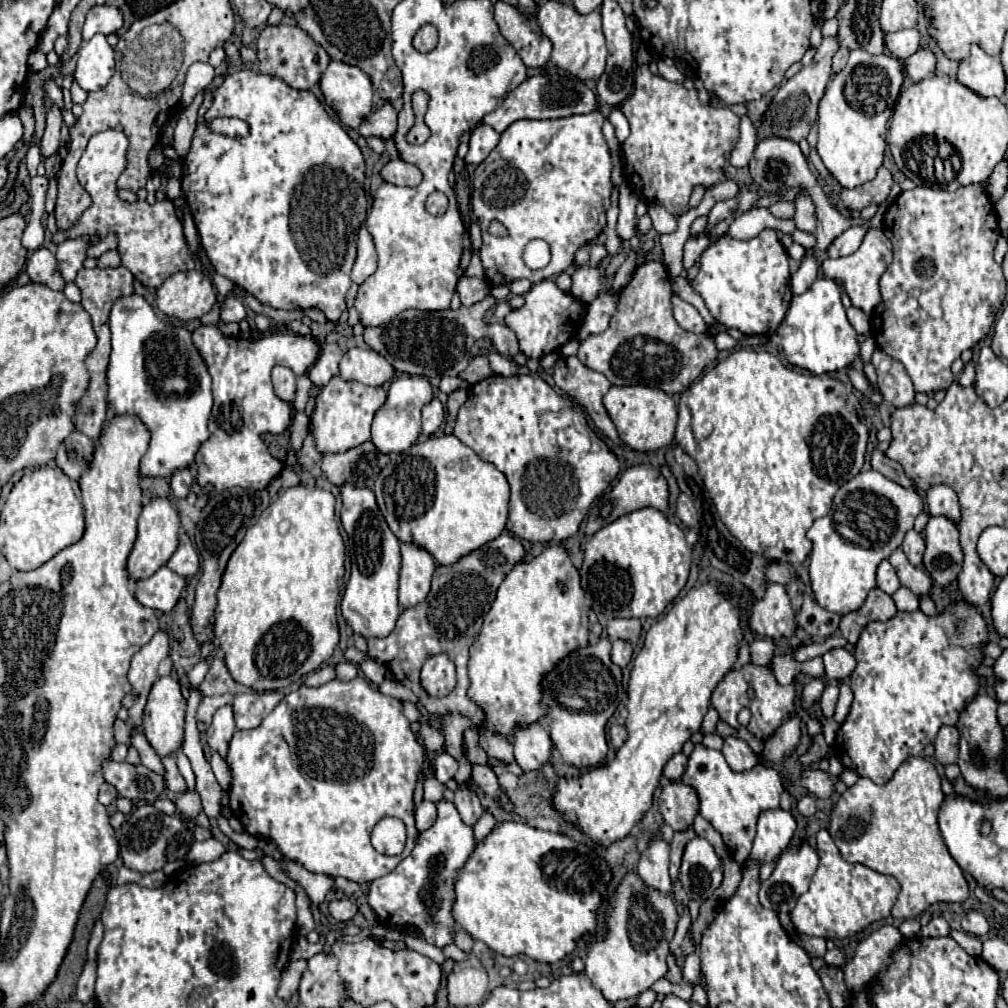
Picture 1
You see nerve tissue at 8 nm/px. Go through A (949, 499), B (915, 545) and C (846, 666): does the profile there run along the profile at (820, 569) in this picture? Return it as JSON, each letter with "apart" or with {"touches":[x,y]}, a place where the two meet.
{"A":{"touches":[924,501]},"B":{"touches":[904,536]},"C":"apart"}

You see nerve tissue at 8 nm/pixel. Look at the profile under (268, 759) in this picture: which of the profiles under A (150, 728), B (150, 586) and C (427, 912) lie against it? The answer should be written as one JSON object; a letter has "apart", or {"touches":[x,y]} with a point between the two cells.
{"A":"apart","B":"apart","C":{"touches":[398,864]}}

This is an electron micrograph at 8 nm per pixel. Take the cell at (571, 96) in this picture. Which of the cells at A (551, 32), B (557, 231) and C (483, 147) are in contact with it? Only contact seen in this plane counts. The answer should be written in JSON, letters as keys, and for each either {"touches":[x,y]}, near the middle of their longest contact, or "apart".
{"A":{"touches":[577,77]},"B":{"touches":[550,118]},"C":{"touches":[491,127]}}

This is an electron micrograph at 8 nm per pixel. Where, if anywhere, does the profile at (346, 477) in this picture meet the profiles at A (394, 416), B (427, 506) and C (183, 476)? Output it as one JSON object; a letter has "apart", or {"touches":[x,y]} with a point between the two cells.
{"A":{"touches":[377,448]},"B":{"touches":[381,470]},"C":"apart"}

